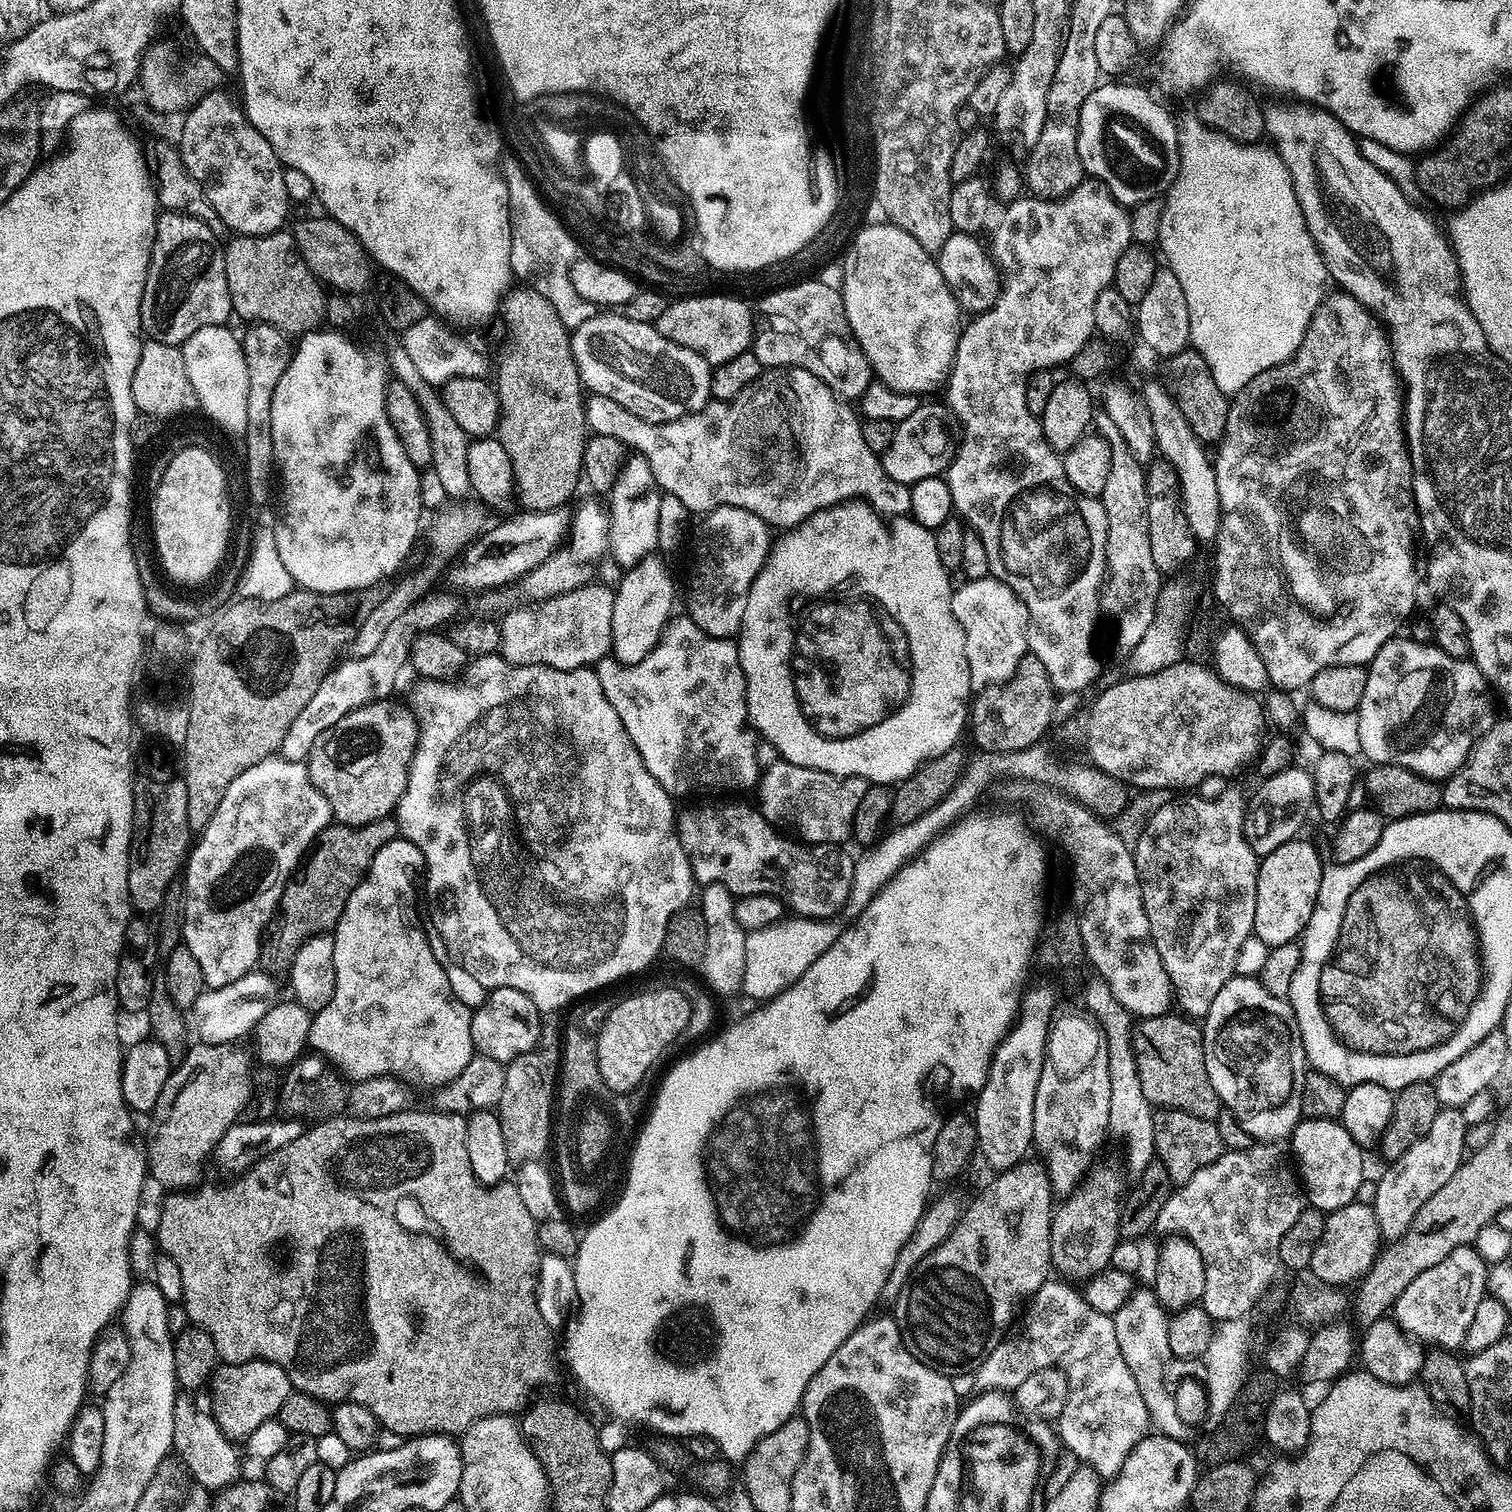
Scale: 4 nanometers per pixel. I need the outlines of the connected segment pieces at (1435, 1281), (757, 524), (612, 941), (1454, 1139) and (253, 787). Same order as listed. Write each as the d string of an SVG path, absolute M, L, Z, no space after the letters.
M1475 1247L1450 1250L1450 1254L1446 1254L1446 1258L1438 1262L1438 1266L1430 1266L1430 1270L1418 1274L1418 1278L1414 1278L1414 1282L1410 1282L1406 1290L1402 1290L1394 1305L1395 1321L1408 1336L1425 1345L1459 1349L1474 1313L1478 1310L1478 1302L1482 1302L1486 1295L1488 1270L1489 1265L1484 1263Z
M718 506L701 520L704 521L696 532L692 569L688 572L686 614L706 634L726 640L740 631L750 586L766 562L774 536L758 514L750 514L750 510L738 506Z
M493 654L475 657L465 667L462 678L457 679L455 682L452 680L429 680L427 678L420 678L417 681L417 684L412 688L410 707L420 733L418 734L418 742L414 750L412 764L408 768L408 785L402 794L402 798L396 804L394 819L399 835L403 839L414 842L414 846L418 846L418 850L422 850L424 855L423 871L425 873L428 872L428 881L422 884L422 892L423 895L424 892L428 895L428 912L432 915L432 924L436 927L436 932L440 935L440 940L444 943L445 950L452 955L453 962L470 979L477 980L484 987L484 990L493 988L522 990L522 994L526 994L530 998L530 1002L534 1002L534 1006L542 1014L545 1012L559 1013L561 1010L567 1009L573 1002L584 998L579 998L579 996L584 996L587 992L596 992L599 988L604 988L607 984L612 984L615 980L622 979L623 976L632 976L635 972L640 972L643 968L650 967L652 959L656 955L658 957L661 955L666 926L670 922L670 918L678 910L689 907L693 903L692 888L694 889L694 881L692 879L692 867L688 861L686 850L682 850L680 836L676 833L677 805L672 805L675 804L673 797L669 796L668 791L658 783L654 778L654 774L650 774L650 770L646 770L646 762L642 762L642 754L638 754L634 742L630 742L630 734L626 734L626 726L622 726L622 718L618 718L618 713L615 712L614 706L610 706L610 698L606 698L606 694L602 694L602 682L598 682L595 671L591 667L558 670L557 668L542 666L541 664L535 664L534 666L509 664L503 656Z
M1441 1107L1434 1118L1434 1126L1426 1130L1426 1134L1406 1154L1387 1165L1388 1169L1380 1176L1376 1184L1376 1200L1372 1204L1374 1214L1380 1223L1381 1233L1385 1237L1395 1238L1401 1236L1414 1222L1414 1214L1422 1210L1422 1202L1427 1202L1434 1190L1446 1186L1446 1181L1454 1175L1454 1170L1464 1163L1466 1149L1464 1139L1468 1129L1464 1121L1464 1113L1459 1107Z
M279 755L269 756L268 759L258 762L258 766L250 766L250 770L242 770L242 774L238 774L238 778L234 778L234 782L230 782L230 790L226 790L222 802L218 802L218 810L214 810L214 818L210 818L204 831L199 833L198 839L191 845L186 867L182 872L182 887L184 889L182 944L183 947L190 950L190 954L194 954L198 966L202 966L202 978L209 989L236 982L238 978L253 971L261 963L262 937L265 935L270 921L277 915L284 887L292 879L293 872L301 867L302 861L309 855L310 849L317 843L320 833L332 823L330 802L326 802L326 798L322 798L322 794L316 789L314 782L310 782L308 765L303 760L290 762Z

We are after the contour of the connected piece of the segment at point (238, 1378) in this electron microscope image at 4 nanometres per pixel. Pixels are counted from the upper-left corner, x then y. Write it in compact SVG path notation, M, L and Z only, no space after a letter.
M251 1360L241 1364L221 1363L212 1374L211 1388L212 1405L210 1405L210 1411L212 1417L218 1422L222 1434L233 1442L247 1441L248 1436L254 1434L254 1430L258 1430L258 1426L262 1426L262 1422L279 1417L282 1402L286 1402L288 1395L294 1391L286 1370L282 1370L282 1366L271 1364L265 1360Z

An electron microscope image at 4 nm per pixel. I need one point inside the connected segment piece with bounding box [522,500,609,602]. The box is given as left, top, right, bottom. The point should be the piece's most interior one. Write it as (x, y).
(567, 569)

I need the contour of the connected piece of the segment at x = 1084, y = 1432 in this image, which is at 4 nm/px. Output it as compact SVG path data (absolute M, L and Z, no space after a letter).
M1049 1278L1044 1285L1027 1301L1023 1309L1024 1321L978 1366L974 1380L981 1393L1011 1393L1030 1374L1038 1374L1047 1368L1056 1368L1063 1372L1068 1383L1066 1406L1062 1410L1058 1427L1060 1440L1067 1451L1072 1452L1080 1462L1095 1469L1102 1478L1111 1478L1122 1470L1122 1462L1138 1446L1144 1436L1149 1435L1150 1421L1146 1402L1142 1402L1142 1394L1138 1390L1138 1382L1134 1382L1134 1374L1130 1374L1130 1366L1126 1366L1126 1358L1122 1358L1122 1350L1118 1350L1118 1334L1114 1334L1114 1322L1107 1312L1094 1310L1079 1291L1075 1292L1071 1283L1060 1278Z

